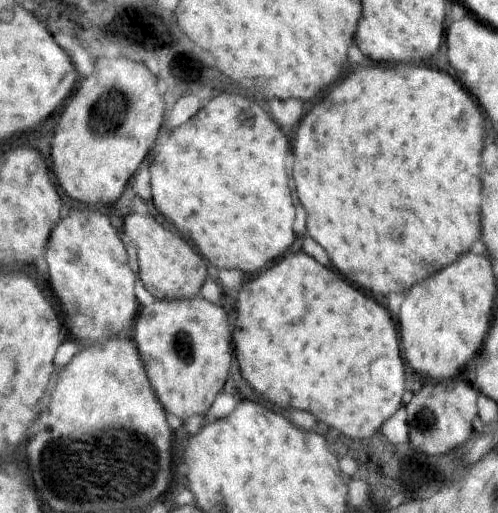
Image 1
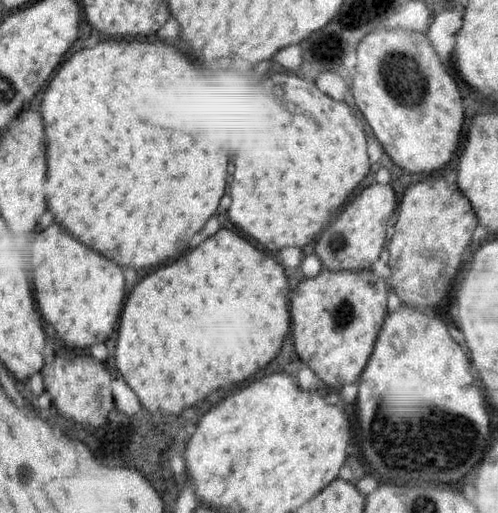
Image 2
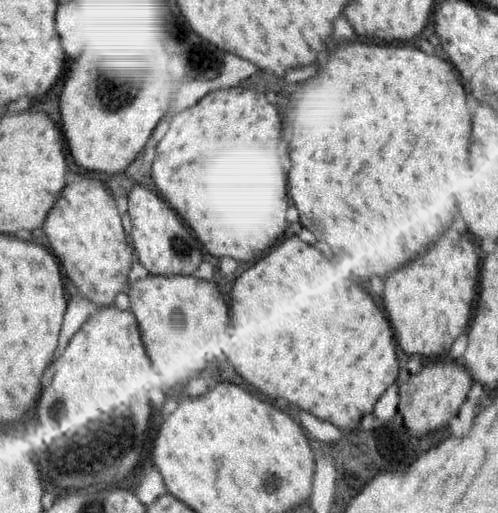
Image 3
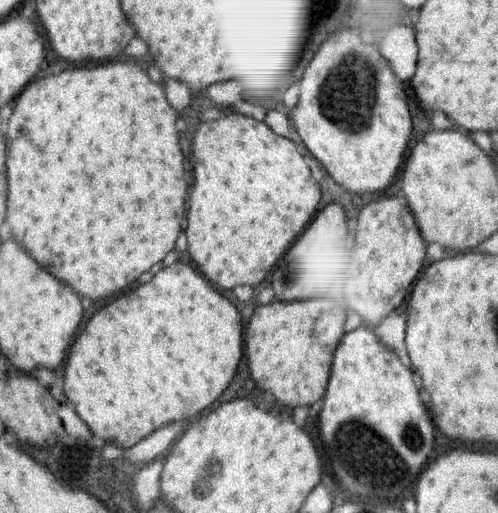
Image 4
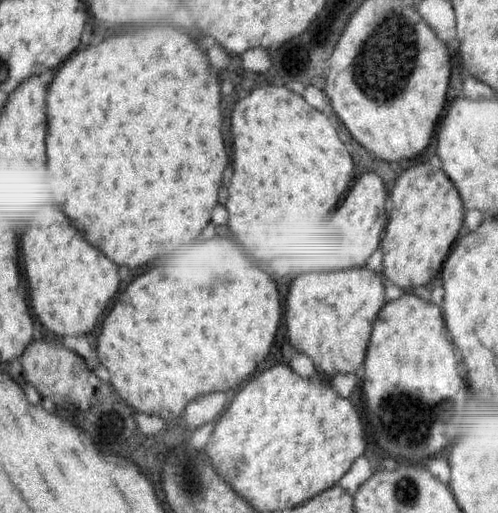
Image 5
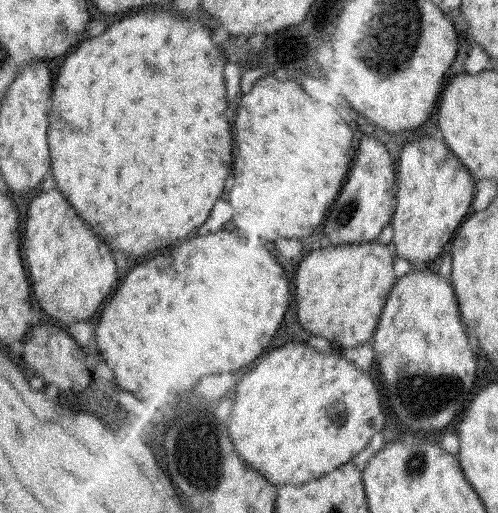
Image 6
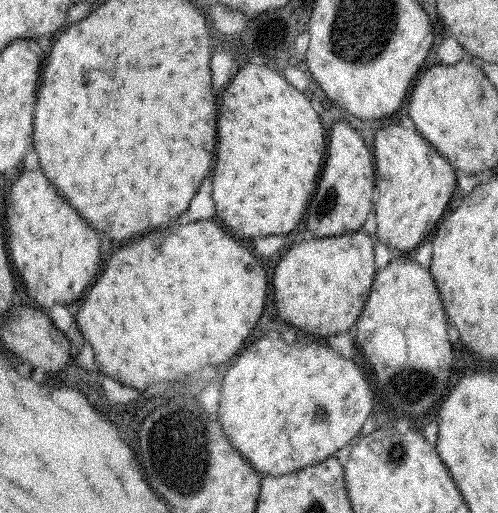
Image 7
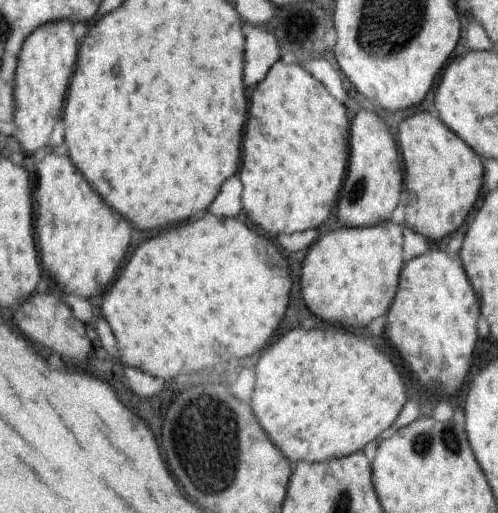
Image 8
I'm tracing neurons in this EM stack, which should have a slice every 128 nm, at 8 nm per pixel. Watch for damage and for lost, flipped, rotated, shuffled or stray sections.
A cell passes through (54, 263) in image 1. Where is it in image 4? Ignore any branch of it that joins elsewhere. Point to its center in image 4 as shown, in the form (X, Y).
(388, 252)

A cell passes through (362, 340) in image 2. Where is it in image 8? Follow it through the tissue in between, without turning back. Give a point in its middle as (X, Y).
(350, 276)

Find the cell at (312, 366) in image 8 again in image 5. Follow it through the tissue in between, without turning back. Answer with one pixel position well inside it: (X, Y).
(284, 439)

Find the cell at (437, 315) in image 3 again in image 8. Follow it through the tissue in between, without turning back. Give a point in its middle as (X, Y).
(82, 241)

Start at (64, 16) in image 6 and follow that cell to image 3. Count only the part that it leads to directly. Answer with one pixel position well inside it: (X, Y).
(495, 64)

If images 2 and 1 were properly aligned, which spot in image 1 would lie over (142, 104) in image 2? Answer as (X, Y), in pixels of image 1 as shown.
(375, 120)

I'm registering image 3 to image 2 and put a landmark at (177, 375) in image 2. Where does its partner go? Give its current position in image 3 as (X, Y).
(336, 395)

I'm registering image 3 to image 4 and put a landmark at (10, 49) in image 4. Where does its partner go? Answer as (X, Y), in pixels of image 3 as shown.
(459, 18)

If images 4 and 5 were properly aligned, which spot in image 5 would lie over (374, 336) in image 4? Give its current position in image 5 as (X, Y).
(407, 315)

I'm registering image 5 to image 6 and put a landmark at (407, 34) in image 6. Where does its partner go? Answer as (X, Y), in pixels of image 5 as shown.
(405, 48)

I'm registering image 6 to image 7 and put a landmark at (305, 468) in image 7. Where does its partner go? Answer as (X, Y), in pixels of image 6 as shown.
(330, 465)

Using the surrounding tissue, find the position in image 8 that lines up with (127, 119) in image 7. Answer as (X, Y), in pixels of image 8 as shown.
(151, 120)

